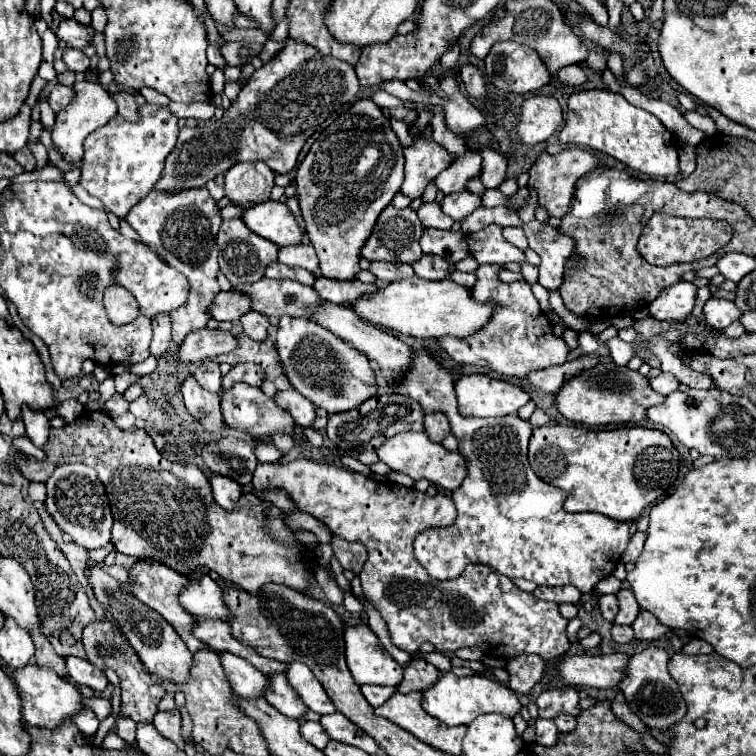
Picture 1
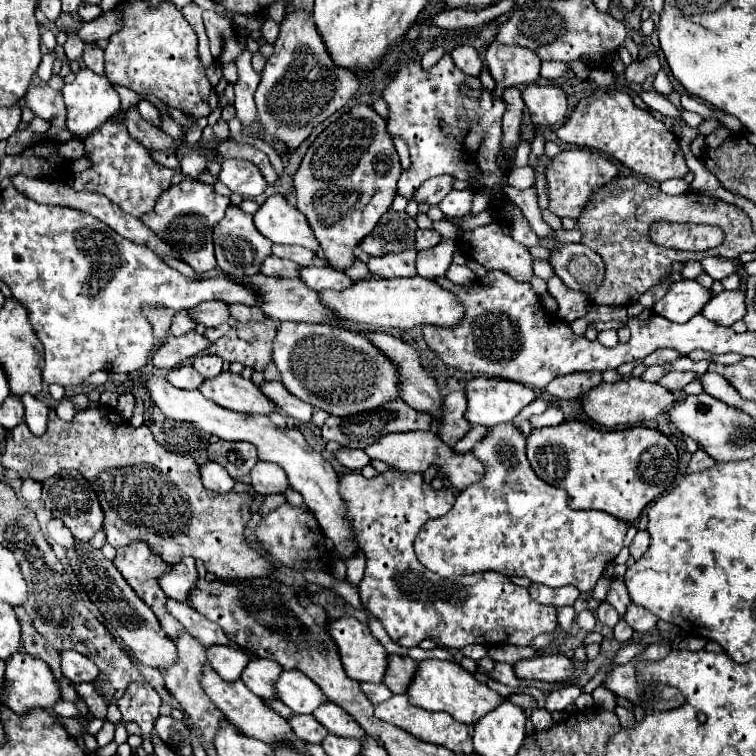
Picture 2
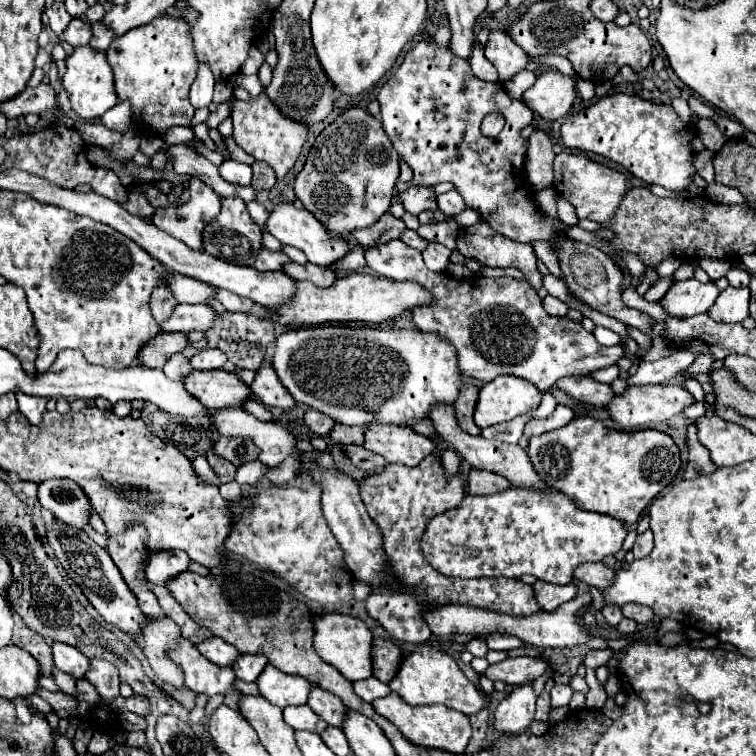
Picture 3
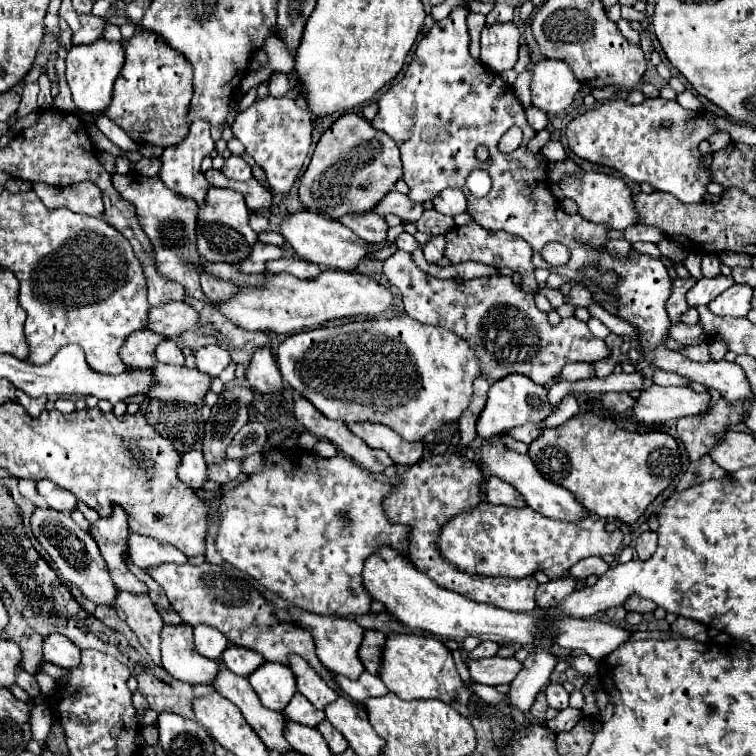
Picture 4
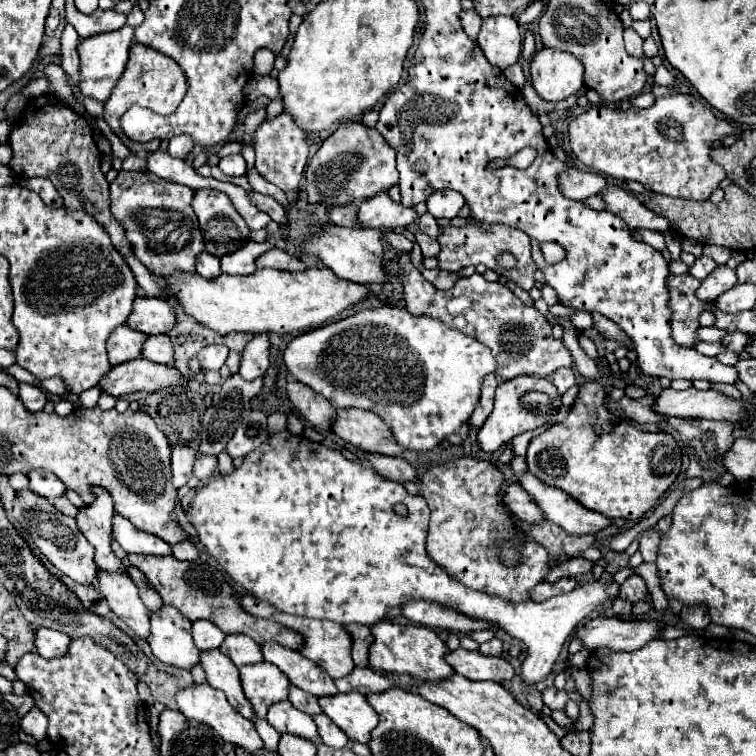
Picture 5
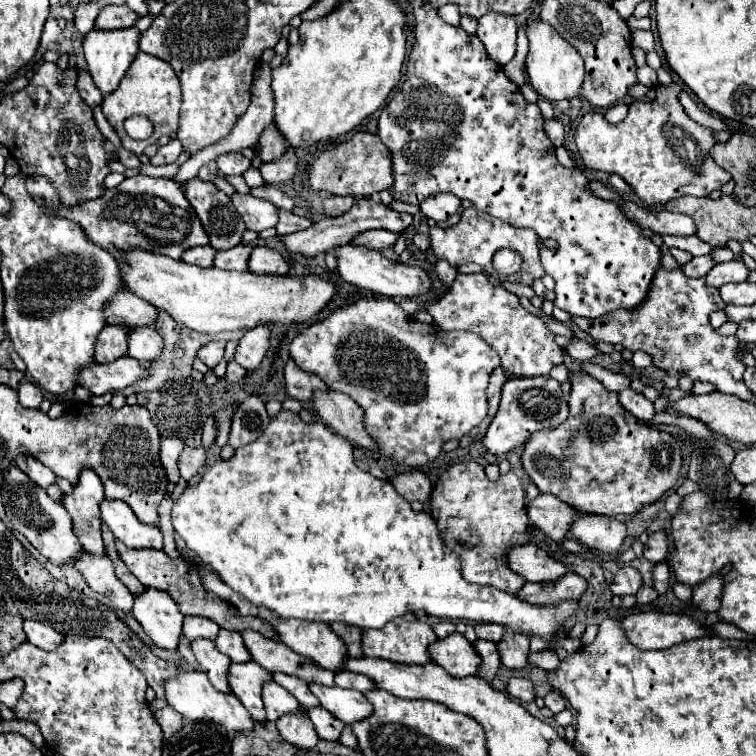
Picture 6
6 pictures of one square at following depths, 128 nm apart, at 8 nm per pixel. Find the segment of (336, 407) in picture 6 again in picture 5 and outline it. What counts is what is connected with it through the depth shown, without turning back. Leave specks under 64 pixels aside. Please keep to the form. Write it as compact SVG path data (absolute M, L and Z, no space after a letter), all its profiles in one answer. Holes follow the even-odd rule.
M358 408L338 410L332 432L338 434L344 442L368 452L388 456L400 456L406 452L404 448L400 448L400 444L396 444L392 428L388 428L384 420L380 420L380 416L376 416L374 412L364 412Z

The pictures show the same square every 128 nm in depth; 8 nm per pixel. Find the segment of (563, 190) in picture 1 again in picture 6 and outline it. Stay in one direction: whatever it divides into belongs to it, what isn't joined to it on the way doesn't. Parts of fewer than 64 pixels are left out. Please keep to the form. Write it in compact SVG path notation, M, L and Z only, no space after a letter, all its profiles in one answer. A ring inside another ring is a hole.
M630 200L620 202L620 210L626 214L628 220L638 224L640 228L648 228L660 236L664 234L678 234L678 236L690 236L696 232L694 220L686 214L670 214L670 212L652 212L646 208L640 208L638 204Z

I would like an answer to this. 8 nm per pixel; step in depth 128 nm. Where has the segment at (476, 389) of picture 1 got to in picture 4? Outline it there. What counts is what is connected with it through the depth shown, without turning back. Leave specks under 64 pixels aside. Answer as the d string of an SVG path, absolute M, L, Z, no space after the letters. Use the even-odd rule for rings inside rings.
M506 376L504 380L494 382L488 390L486 406L484 406L484 410L476 422L478 436L484 440L490 440L490 438L496 438L500 432L510 430L514 426L544 420L552 412L548 400L546 400L546 392L548 390L544 386L532 384L532 380L528 380L526 376Z

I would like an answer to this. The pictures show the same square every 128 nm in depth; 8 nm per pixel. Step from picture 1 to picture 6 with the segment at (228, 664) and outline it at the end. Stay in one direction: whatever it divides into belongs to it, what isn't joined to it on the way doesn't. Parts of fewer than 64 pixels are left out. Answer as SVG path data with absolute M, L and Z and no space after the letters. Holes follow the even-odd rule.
M186 616L184 618L184 636L192 642L196 638L206 638L206 640L216 640L218 636L218 624L208 620L208 618L196 618L196 616Z

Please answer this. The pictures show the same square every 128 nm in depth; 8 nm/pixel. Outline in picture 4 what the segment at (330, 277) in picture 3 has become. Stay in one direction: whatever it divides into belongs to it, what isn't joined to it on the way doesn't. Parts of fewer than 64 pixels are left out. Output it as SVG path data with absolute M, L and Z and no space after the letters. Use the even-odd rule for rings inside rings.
M284 256L284 258L278 258L278 260L272 260L266 264L266 270L270 274L282 274L282 272L288 272L296 278L304 278L304 280L314 280L316 276L320 276L320 268L312 262L306 262L306 260L300 260L300 258L292 258L292 256Z

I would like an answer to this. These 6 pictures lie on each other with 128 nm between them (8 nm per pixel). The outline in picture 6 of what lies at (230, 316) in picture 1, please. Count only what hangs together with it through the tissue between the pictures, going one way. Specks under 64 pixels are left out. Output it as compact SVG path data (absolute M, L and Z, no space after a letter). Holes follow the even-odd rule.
M120 292L106 304L108 324L118 324L126 328L140 328L142 324L154 326L158 320L158 310L132 292Z

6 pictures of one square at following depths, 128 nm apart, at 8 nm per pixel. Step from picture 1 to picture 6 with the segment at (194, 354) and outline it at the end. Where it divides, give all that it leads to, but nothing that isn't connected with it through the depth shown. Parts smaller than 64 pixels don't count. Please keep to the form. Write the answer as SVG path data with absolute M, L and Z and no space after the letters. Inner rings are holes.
M106 326L104 332L100 332L100 338L96 340L96 354L94 354L96 362L106 364L126 356L128 332L130 330L122 326Z

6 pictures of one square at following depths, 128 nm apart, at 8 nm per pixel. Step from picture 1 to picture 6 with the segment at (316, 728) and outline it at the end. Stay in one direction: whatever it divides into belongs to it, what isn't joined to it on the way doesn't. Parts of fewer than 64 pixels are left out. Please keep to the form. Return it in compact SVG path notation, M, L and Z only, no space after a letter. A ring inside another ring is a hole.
M280 672L274 674L274 680L276 680L282 688L286 688L286 690L300 702L302 708L310 710L310 708L316 708L316 706L318 706L316 696L312 696L312 692L310 692L310 688L308 688L308 684L306 684L304 680L298 680L296 676L286 676L286 674L280 674Z

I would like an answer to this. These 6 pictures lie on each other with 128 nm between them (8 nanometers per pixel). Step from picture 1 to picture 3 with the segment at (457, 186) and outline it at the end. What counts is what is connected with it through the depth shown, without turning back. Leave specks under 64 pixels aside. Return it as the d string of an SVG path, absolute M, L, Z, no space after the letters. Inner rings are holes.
M410 184L410 188L400 194L400 202L404 210L410 214L436 210L436 194L434 194L434 188L428 188L428 186L416 188L416 184Z

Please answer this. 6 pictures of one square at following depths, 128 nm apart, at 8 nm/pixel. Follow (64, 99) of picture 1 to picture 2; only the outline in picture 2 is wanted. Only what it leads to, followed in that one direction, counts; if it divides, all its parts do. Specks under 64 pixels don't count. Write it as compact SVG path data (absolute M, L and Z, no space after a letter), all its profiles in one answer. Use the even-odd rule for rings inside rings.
M30 86L28 94L24 96L26 104L32 108L32 112L46 122L59 128L66 127L67 110L60 90L52 90L50 86Z

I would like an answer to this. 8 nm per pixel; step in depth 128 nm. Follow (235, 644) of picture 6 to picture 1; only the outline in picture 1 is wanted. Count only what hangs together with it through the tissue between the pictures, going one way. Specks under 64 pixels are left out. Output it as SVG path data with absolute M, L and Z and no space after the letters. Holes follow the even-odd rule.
M286 674L270 676L270 686L268 686L264 698L268 704L272 704L278 712L282 712L288 718L302 720L304 714L308 712L308 708L304 708L304 704L300 704L300 698L296 696L296 692L292 692L292 688L288 688Z

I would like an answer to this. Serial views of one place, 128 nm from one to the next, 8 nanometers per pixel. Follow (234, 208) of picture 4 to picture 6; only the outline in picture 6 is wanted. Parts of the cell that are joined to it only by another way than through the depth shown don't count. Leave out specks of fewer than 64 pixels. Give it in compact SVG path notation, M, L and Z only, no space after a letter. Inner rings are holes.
M192 178L184 184L186 198L196 210L214 250L228 250L242 242L246 224L230 204L230 198L212 182Z

